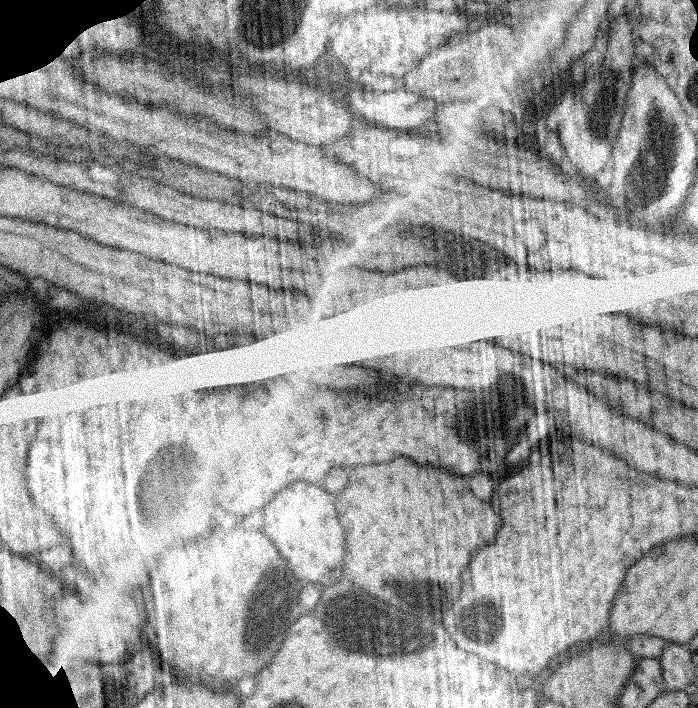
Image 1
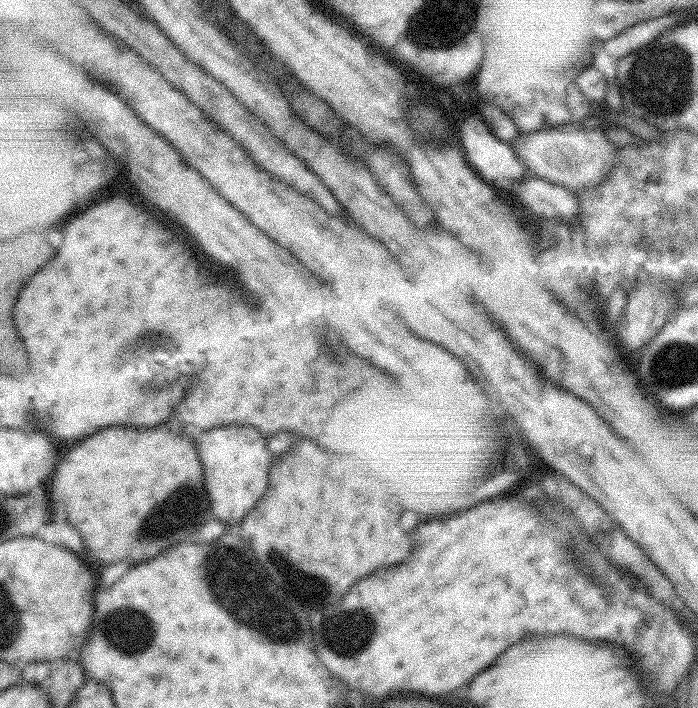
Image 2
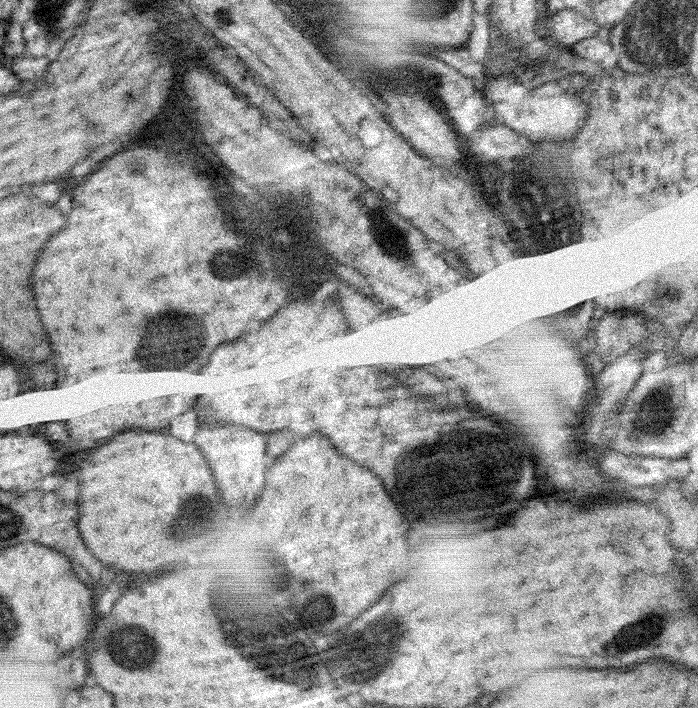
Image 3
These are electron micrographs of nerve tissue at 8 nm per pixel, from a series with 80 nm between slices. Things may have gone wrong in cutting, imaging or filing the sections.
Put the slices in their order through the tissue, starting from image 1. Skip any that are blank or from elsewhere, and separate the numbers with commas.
1, 2, 3

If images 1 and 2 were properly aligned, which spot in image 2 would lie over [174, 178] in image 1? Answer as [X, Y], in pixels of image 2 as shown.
[276, 130]

